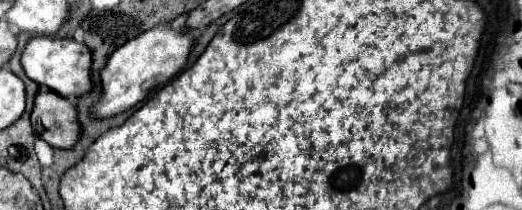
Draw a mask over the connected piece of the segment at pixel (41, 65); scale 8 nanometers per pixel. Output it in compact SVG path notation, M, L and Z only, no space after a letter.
M33 37L21 55L21 65L23 65L29 79L33 79L39 85L49 87L51 91L55 91L63 97L81 97L93 89L91 49L83 43L77 43L75 39Z

